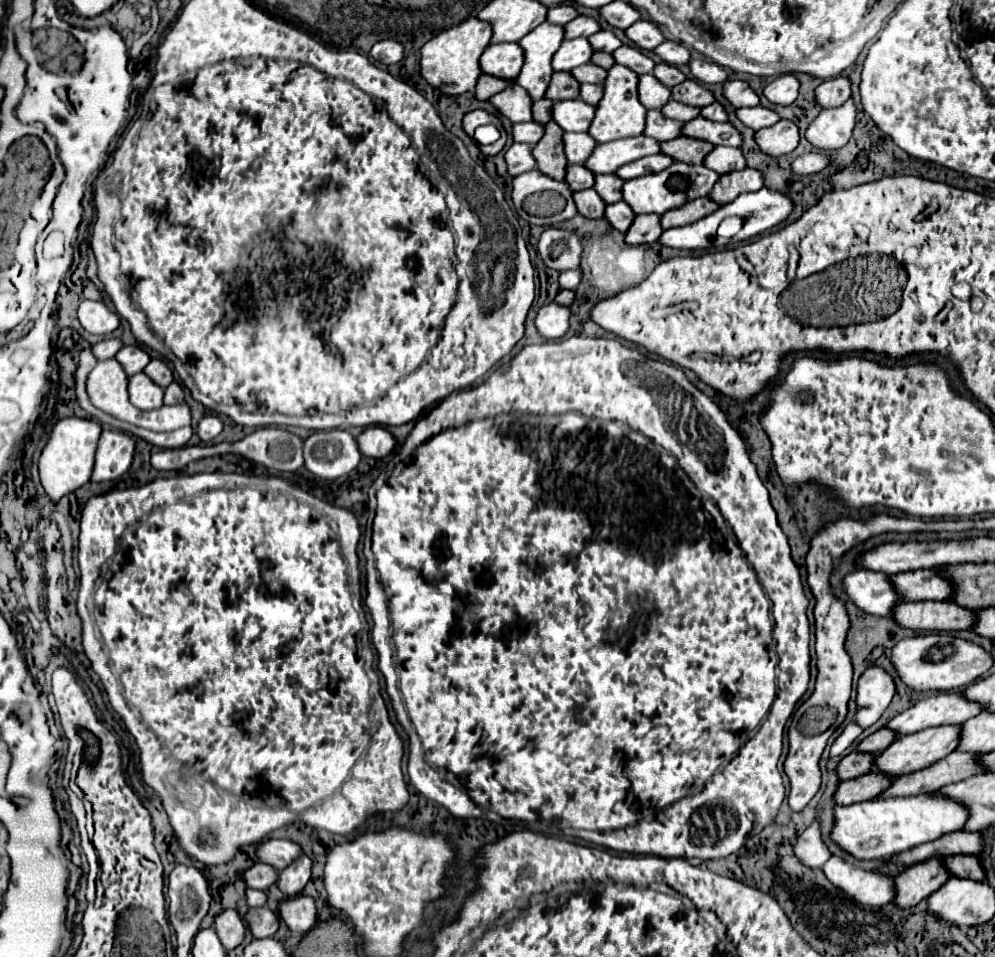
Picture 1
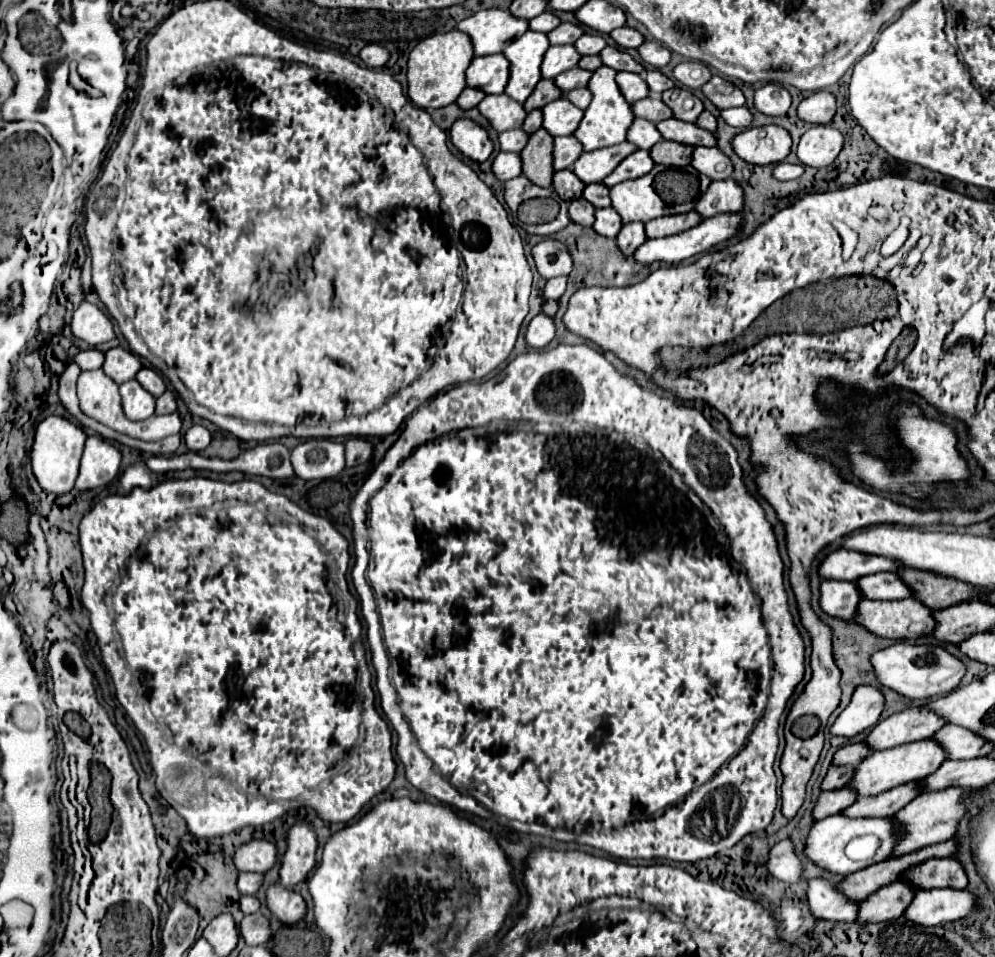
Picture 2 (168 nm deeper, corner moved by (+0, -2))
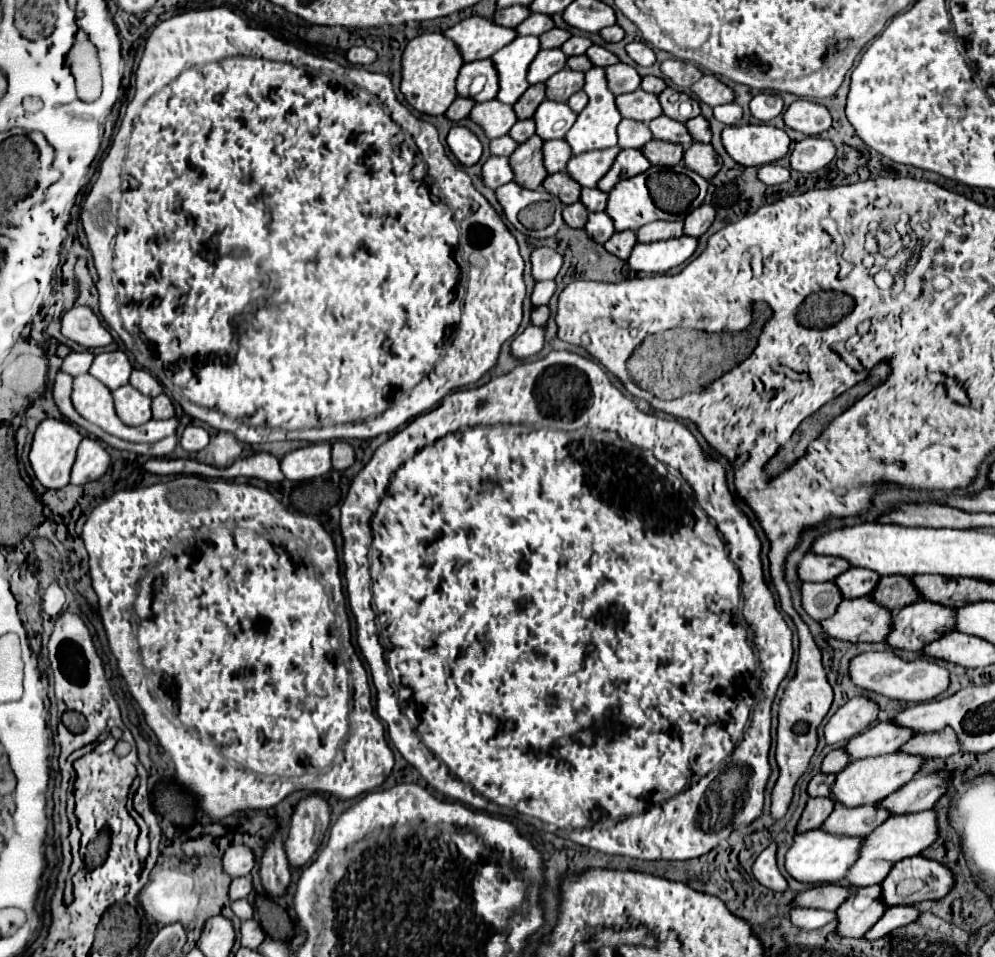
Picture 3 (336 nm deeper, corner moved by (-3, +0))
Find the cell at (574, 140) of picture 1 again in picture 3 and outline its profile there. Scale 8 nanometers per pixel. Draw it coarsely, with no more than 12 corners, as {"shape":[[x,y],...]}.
{"shape":[[564,140],[544,142],[548,174],[564,172],[572,158]]}

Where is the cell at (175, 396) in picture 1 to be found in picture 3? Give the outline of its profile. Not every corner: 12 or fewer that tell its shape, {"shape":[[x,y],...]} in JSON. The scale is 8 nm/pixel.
{"shape":[[166,394],[152,398],[152,418],[174,416],[174,406]]}

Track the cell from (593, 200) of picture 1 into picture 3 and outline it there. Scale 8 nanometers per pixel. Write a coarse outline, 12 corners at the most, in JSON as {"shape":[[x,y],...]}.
{"shape":[[582,202],[562,210],[562,218],[570,228],[584,228],[588,210]]}

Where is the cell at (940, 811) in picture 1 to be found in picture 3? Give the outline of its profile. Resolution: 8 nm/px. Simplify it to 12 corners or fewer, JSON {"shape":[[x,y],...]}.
{"shape":[[794,836],[786,872],[804,884],[836,884],[858,858],[848,836]]}

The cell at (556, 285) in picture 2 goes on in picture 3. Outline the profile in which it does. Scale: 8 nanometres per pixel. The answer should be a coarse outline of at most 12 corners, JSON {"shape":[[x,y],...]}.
{"shape":[[536,282],[530,300],[534,306],[548,304],[556,284]]}

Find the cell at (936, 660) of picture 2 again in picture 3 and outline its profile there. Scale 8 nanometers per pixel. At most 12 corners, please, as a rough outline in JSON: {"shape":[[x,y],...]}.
{"shape":[[892,650],[850,660],[856,686],[904,702],[934,700],[950,684],[932,660]]}

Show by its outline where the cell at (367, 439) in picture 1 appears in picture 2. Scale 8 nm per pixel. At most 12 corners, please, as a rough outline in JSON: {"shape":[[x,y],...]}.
{"shape":[[349,438],[345,444],[347,466],[369,462],[373,444],[365,438]]}

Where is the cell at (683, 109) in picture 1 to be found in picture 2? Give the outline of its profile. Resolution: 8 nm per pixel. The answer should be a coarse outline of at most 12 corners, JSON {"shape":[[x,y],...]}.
{"shape":[[659,96],[631,104],[637,118],[651,122],[673,118]]}

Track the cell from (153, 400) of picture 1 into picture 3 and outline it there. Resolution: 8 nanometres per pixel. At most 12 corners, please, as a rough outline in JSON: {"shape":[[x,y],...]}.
{"shape":[[130,384],[114,390],[116,414],[126,426],[152,418],[152,400]]}

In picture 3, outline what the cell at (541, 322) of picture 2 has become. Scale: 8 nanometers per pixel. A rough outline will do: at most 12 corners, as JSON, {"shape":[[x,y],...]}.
{"shape":[[532,324],[514,338],[510,354],[526,360],[544,346],[544,328]]}

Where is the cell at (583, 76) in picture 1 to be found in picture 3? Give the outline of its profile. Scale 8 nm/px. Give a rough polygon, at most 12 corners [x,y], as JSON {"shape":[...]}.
{"shape":[[564,66],[546,80],[548,100],[582,90],[584,74]]}

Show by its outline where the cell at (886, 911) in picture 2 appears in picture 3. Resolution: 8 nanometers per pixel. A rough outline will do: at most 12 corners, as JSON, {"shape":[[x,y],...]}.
{"shape":[[878,884],[856,888],[836,910],[836,934],[862,938],[886,906]]}

